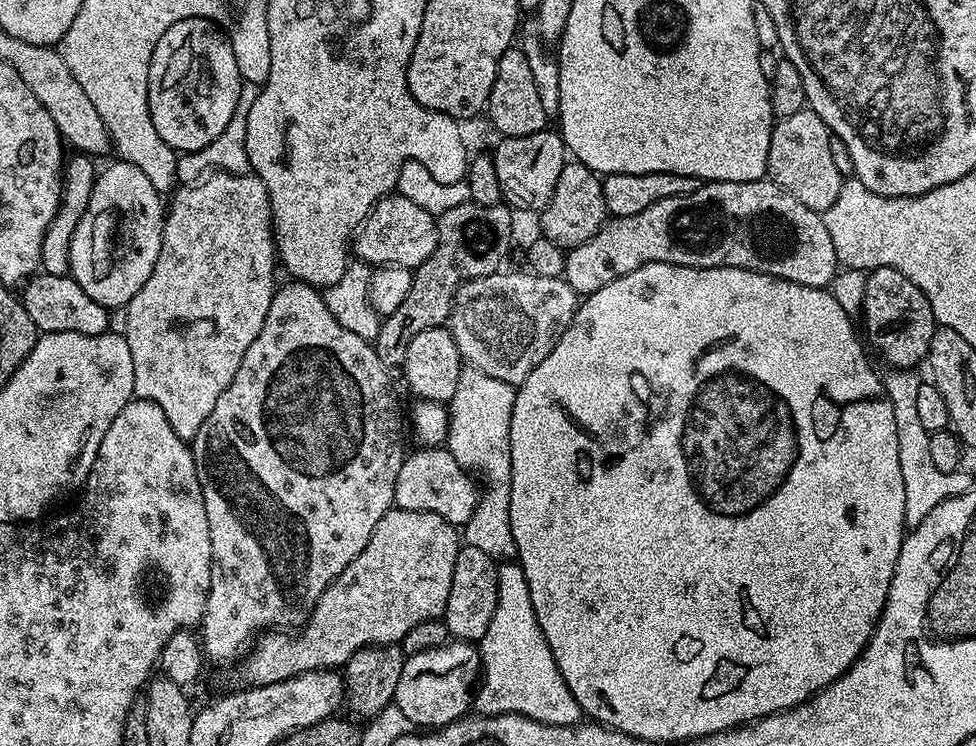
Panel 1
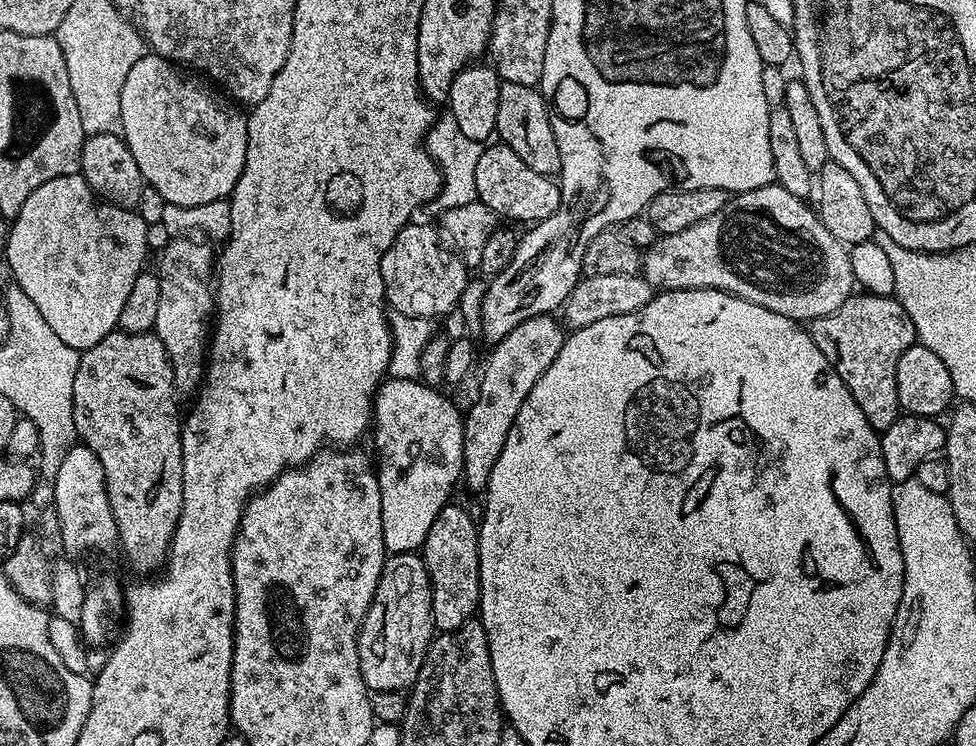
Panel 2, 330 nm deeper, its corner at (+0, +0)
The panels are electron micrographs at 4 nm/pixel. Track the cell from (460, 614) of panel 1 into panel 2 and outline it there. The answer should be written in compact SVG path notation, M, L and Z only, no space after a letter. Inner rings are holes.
M449 502L434 518L422 549L424 565L432 587L432 623L437 633L458 630L477 615L480 607L480 555L477 521L456 502Z

